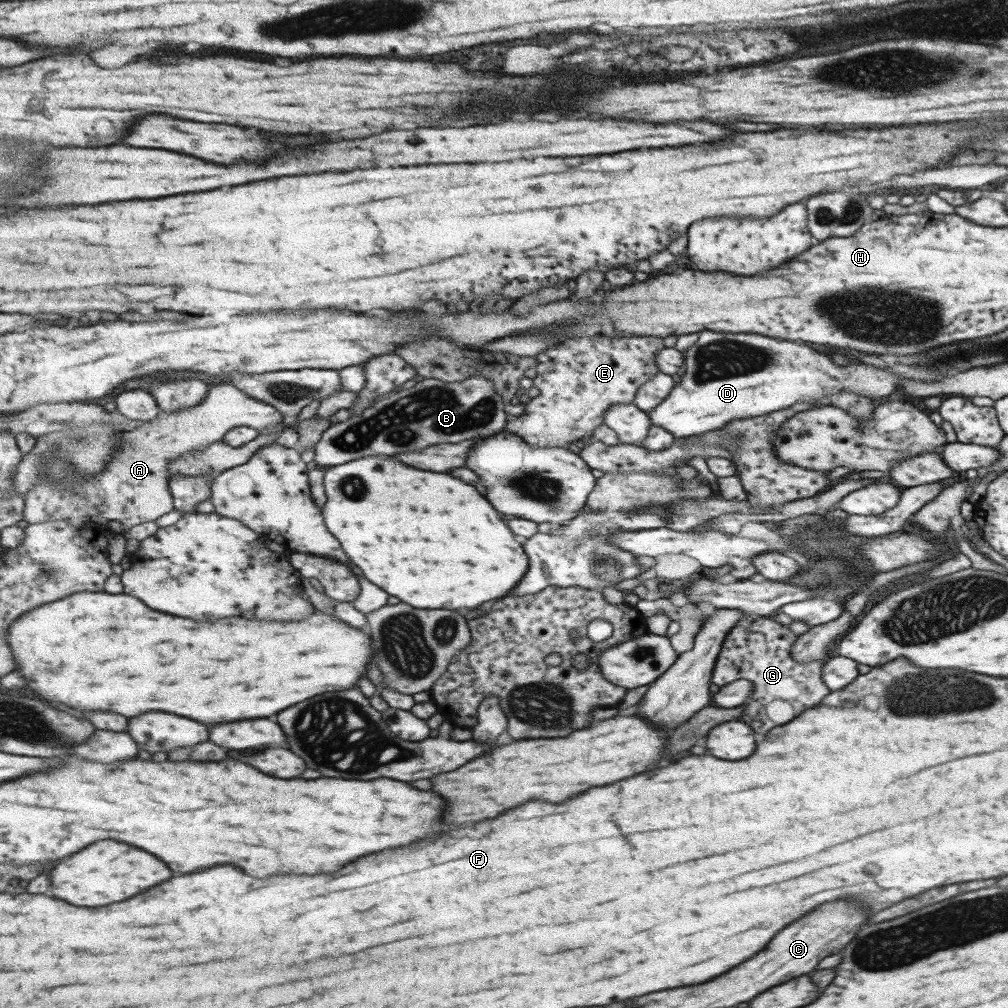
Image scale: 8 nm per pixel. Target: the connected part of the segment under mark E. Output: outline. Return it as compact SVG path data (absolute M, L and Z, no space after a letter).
M597 335L565 339L538 352L534 356L536 373L532 382L539 396L523 404L523 414L520 416L508 416L503 429L516 434L523 443L533 448L567 448L574 441L591 439L591 432L603 424L604 414L611 405L632 403L637 389L659 373L654 356L663 347L663 339L654 336L619 338Z

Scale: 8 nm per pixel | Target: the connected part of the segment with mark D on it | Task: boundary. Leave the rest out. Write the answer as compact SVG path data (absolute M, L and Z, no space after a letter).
M702 330L697 341L683 353L685 373L679 379L679 384L673 384L669 395L659 402L659 405L645 413L650 424L669 431L673 439L685 439L700 435L716 428L723 428L728 422L738 418L755 418L769 415L771 412L783 411L793 407L795 403L809 403L821 397L837 395L837 393L853 393L873 402L879 398L893 396L899 392L899 377L909 381L933 381L938 370L931 365L908 365L906 361L895 363L889 368L876 368L872 365L850 364L839 366L831 359L805 344L793 344L789 340L773 340L761 334L735 334Z

